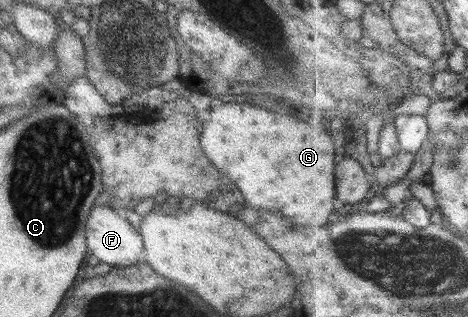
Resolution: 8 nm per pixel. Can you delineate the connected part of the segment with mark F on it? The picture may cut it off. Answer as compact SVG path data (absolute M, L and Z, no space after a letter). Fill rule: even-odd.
M107 205L93 207L87 219L85 219L85 243L93 257L97 257L101 263L124 267L143 260L144 249L142 237L123 217Z

